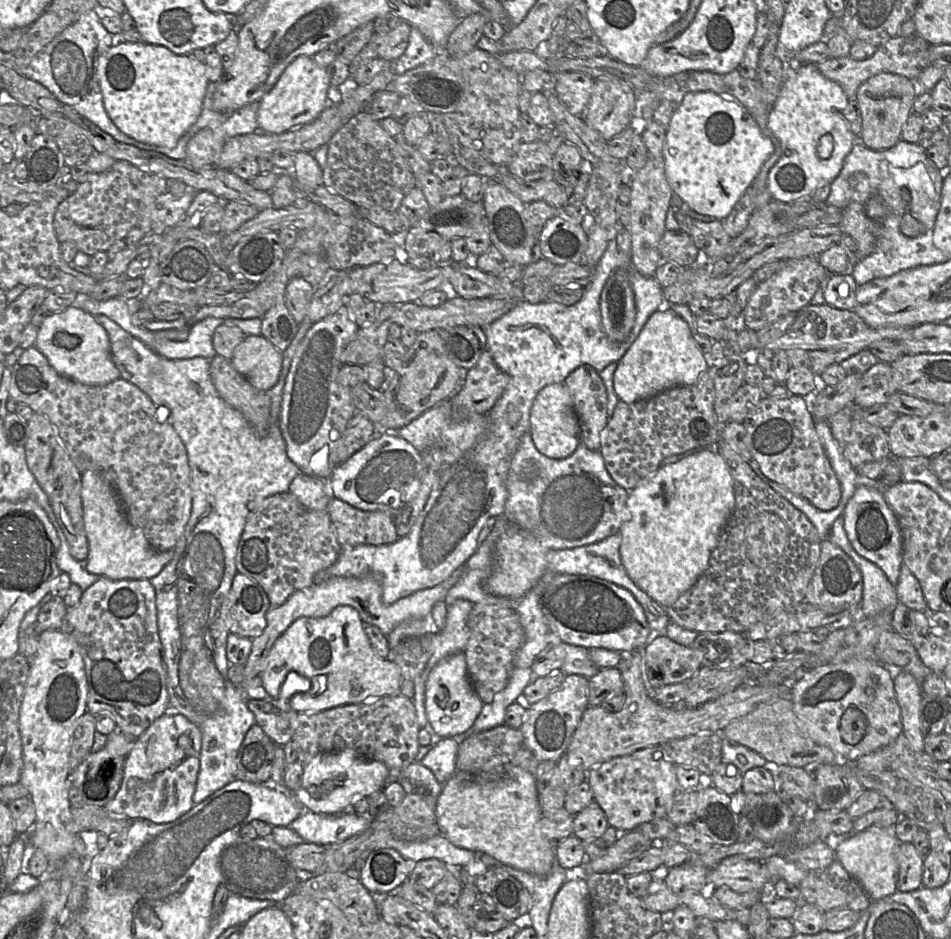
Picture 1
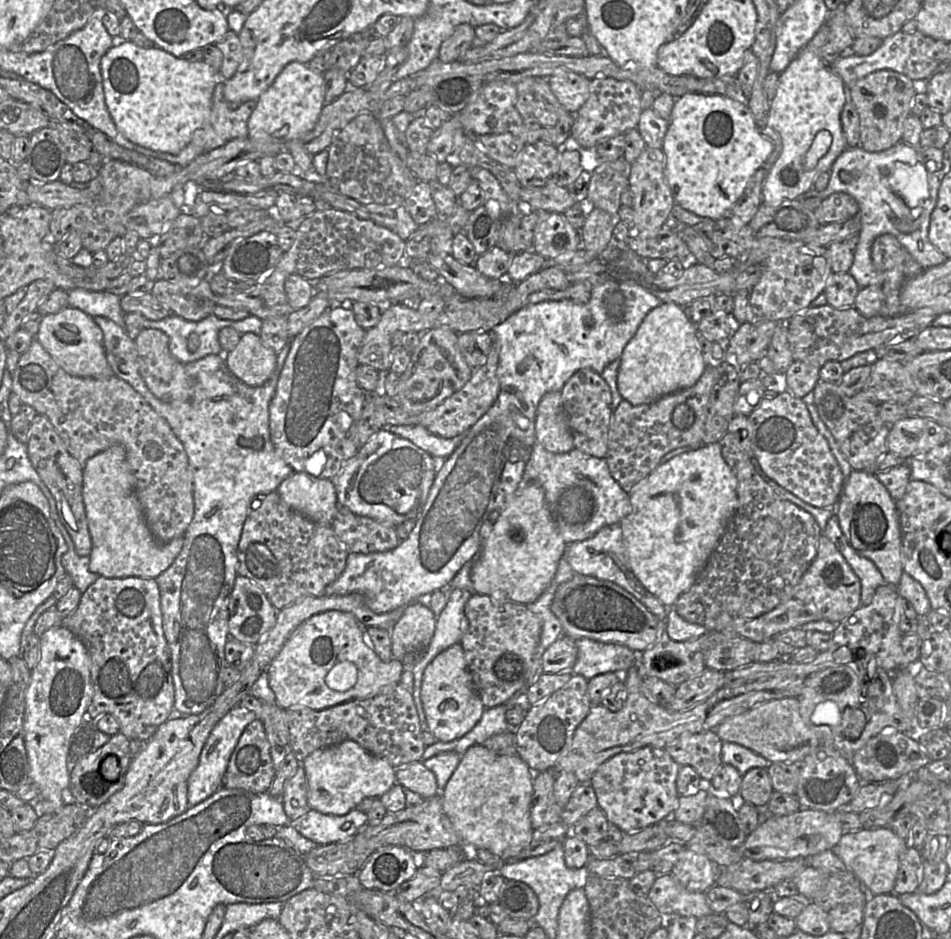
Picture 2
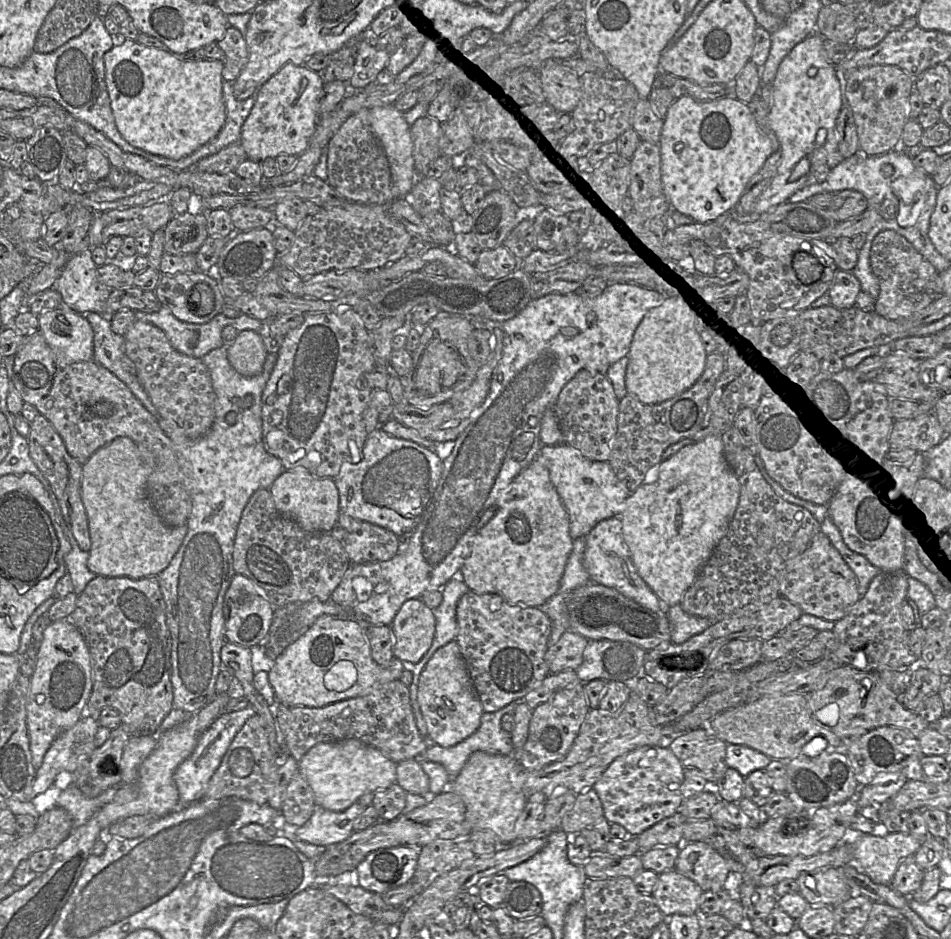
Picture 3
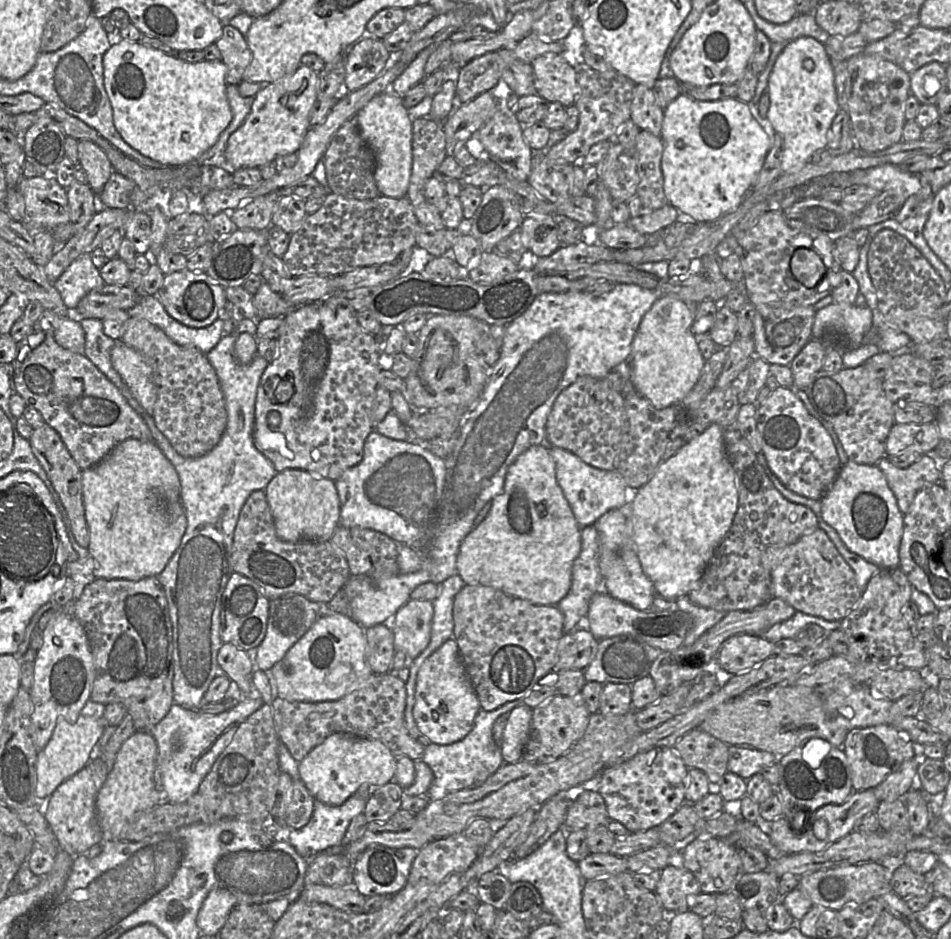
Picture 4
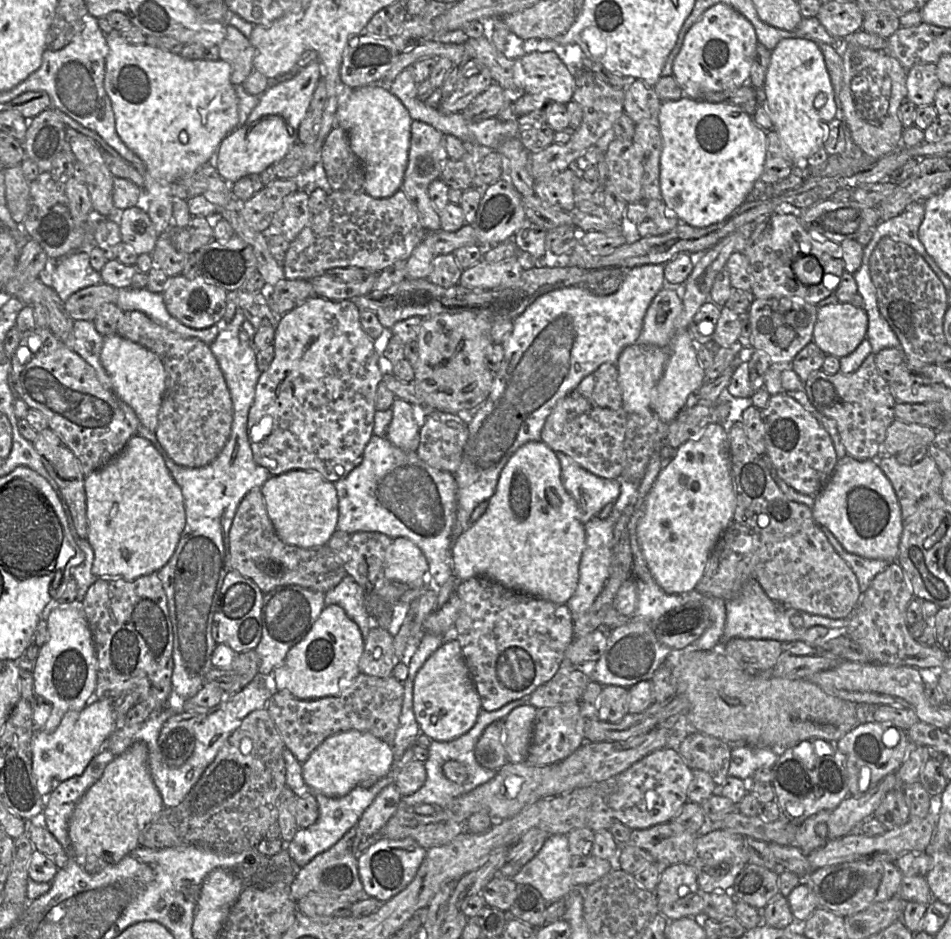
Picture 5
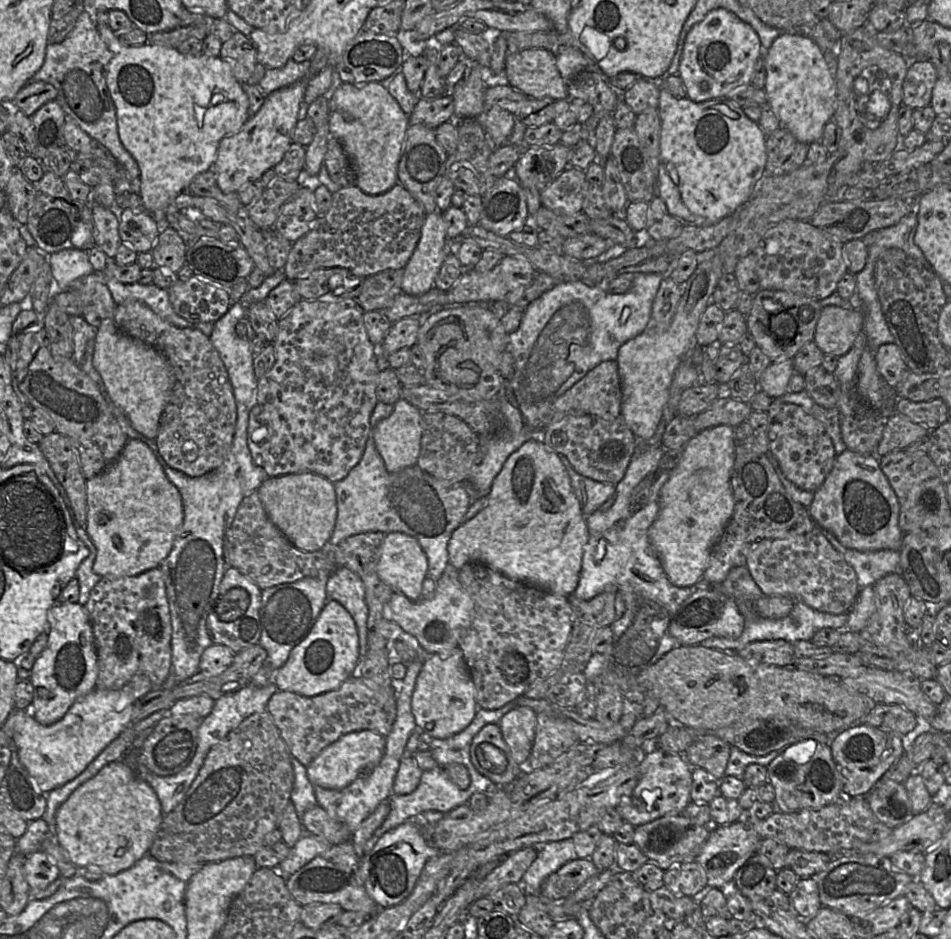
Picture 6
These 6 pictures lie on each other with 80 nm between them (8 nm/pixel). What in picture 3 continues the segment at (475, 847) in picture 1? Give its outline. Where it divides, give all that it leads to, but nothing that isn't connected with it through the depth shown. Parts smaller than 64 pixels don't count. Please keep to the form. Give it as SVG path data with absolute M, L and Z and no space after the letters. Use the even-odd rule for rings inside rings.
M473 752L448 789L461 796L466 806L466 819L472 830L492 830L500 846L516 841L514 825L522 813L528 795L524 791L526 772L514 755Z

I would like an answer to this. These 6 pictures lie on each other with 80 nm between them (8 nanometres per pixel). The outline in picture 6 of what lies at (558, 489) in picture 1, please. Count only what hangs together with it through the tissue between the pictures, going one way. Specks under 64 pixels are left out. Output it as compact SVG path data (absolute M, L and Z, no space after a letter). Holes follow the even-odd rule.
M563 454L558 456L569 475L571 486L584 516L596 511L607 499L615 495L614 484L595 481L580 475Z

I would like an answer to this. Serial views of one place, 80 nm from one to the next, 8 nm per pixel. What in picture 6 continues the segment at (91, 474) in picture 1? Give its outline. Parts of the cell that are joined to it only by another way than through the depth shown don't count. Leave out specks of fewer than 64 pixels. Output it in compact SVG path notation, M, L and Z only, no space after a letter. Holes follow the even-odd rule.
M129 439L118 458L100 474L86 480L86 531L97 549L93 572L100 576L136 576L160 567L172 550L184 519L177 487L168 479L152 450L142 441Z

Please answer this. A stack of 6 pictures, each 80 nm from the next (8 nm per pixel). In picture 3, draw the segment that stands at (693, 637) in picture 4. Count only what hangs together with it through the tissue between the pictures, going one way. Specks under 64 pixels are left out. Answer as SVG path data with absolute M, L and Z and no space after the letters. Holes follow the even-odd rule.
M680 604L668 608L666 614L670 622L671 642L674 644L685 643L713 624L710 619L687 614Z

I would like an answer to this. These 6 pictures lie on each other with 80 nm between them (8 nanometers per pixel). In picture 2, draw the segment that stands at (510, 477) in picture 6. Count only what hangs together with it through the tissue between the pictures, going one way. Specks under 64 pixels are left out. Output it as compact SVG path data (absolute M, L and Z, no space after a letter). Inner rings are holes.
M519 483L499 510L489 536L472 558L471 581L476 594L527 605L534 602L551 583L566 543L562 539L538 483Z

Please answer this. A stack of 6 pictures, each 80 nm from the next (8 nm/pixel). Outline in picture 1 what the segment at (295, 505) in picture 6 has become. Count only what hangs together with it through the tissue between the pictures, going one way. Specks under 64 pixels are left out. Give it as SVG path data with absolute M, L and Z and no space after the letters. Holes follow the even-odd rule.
M299 473L291 482L288 492L293 494L305 507L325 511L327 509L328 503L333 496L330 494L330 480L325 482L325 480L317 478L315 476L309 476L304 473Z

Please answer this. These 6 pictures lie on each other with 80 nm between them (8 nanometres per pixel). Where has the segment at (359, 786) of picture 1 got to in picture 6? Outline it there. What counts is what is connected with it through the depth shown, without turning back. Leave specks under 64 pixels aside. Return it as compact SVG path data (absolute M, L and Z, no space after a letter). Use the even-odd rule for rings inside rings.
M371 730L347 733L325 747L306 767L308 778L314 786L342 789L379 764L385 752L385 745L385 737Z

